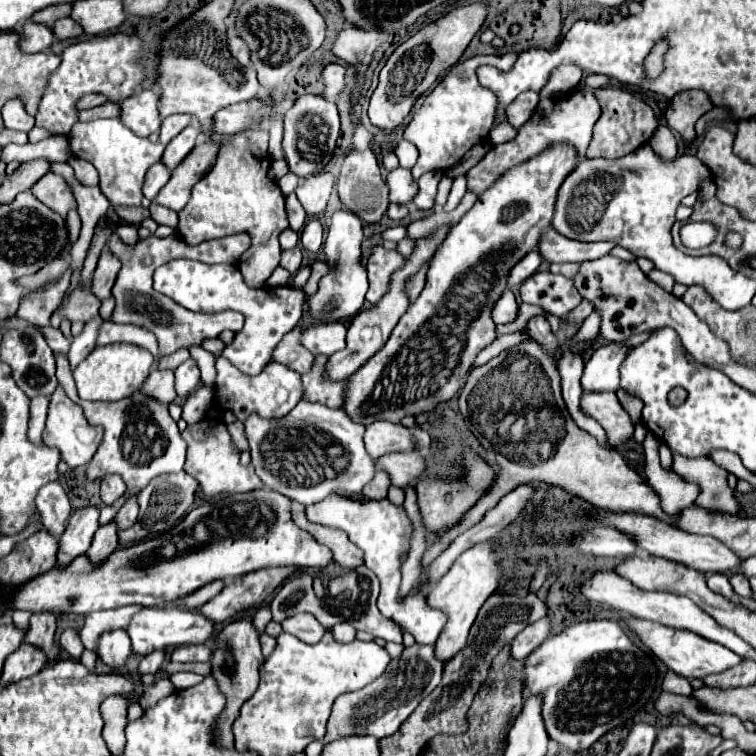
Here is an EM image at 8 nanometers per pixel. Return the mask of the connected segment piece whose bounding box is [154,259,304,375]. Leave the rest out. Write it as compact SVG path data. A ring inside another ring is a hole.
M176 259L156 269L154 289L172 297L186 309L215 313L224 310L240 311L246 317L244 329L236 333L232 345L222 351L232 365L236 365L246 375L258 375L266 363L270 363L274 347L280 339L292 331L302 317L304 291L294 287L260 287L250 289L236 265L206 265L190 259Z

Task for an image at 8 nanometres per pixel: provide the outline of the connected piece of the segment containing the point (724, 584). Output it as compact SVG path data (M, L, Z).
M710 573L710 575L706 577L706 583L708 583L708 587L710 587L714 593L720 593L722 597L728 597L728 599L734 597L732 585L730 585L730 581L728 581L726 575L722 575L722 573Z

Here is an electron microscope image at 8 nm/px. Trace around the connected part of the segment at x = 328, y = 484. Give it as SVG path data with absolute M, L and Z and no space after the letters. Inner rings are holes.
M302 399L292 413L280 419L264 419L252 413L244 421L244 435L262 483L302 505L318 503L332 491L360 493L376 475L374 459L364 449L364 425L352 423L344 409L328 409Z

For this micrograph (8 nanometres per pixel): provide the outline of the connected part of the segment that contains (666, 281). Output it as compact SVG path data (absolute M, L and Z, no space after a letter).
M654 269L654 271L648 275L648 279L650 279L650 281L654 281L656 285L660 285L664 291L672 291L672 285L674 285L674 281L672 281L672 277L670 277L668 273Z

